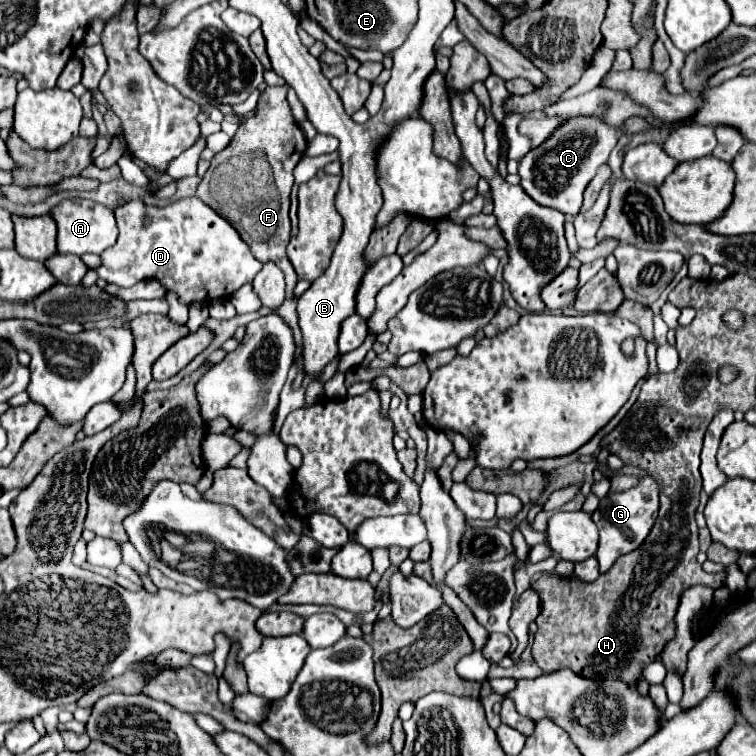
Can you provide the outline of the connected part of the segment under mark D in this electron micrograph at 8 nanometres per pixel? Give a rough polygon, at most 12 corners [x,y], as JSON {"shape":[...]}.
{"shape":[[199,198],[115,210],[99,278],[229,298],[263,266]]}

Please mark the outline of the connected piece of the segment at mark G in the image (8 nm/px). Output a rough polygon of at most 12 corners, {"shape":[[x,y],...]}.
{"shape":[[639,484],[607,494],[593,520],[601,572],[643,544],[659,510],[659,486]]}

